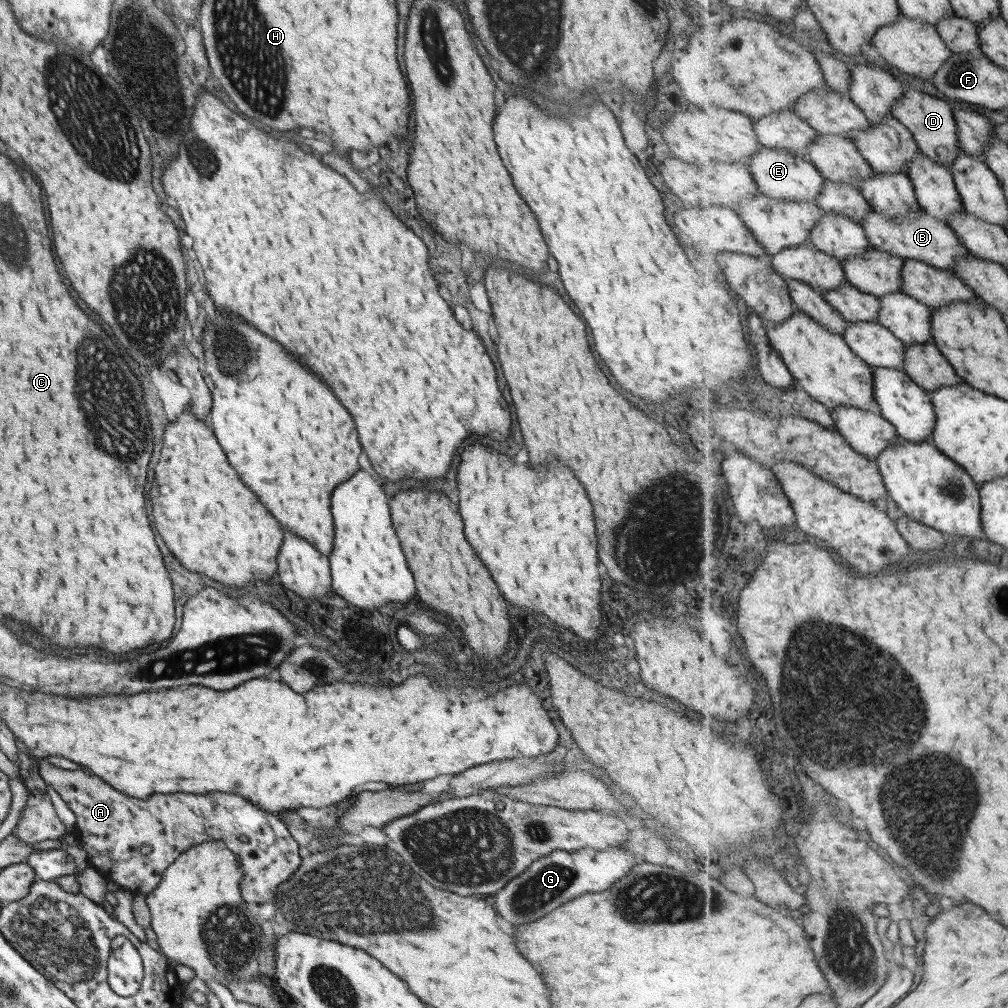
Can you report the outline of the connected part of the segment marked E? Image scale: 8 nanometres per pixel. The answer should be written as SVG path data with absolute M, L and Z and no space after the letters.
M765 145L753 158L753 166L750 169L759 184L760 192L771 195L772 198L790 202L816 201L825 190L828 181L819 167L806 159L806 156L792 154L791 150L780 150Z

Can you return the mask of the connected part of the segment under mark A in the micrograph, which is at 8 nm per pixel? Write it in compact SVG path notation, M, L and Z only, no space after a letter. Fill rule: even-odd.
M44 758L40 759L39 770L46 785L52 786L76 815L76 827L72 836L78 839L78 845L88 853L90 865L100 871L108 881L118 882L120 886L128 888L128 891L132 890L132 870L134 870L134 890L146 895L146 892L152 892L158 886L163 872L184 851L208 841L223 841L226 847L236 855L243 872L240 894L246 902L254 902L257 905L273 902L276 887L287 881L302 864L299 854L300 846L292 838L279 816L268 813L243 798L239 799L239 794L236 792L152 794L148 796L148 799L139 801L120 793L120 790L110 787L104 779L90 772L56 768ZM144 845L150 846L150 854L141 853Z

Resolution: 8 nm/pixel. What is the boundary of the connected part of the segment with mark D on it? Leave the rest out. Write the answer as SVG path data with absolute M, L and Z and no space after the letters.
M907 85L905 95L893 108L893 114L906 126L911 127L919 147L925 154L930 155L936 162L942 162L944 166L953 168L964 150L959 135L959 122L956 120L954 108L948 102Z

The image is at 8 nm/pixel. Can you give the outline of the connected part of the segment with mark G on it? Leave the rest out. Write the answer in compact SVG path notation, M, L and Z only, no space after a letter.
M609 847L606 850L586 848L574 853L558 850L531 862L522 874L495 893L493 906L502 918L512 922L514 926L532 922L550 914L554 908L573 898L606 890L611 884L630 873L631 868L640 862L643 862L641 858L618 847Z

